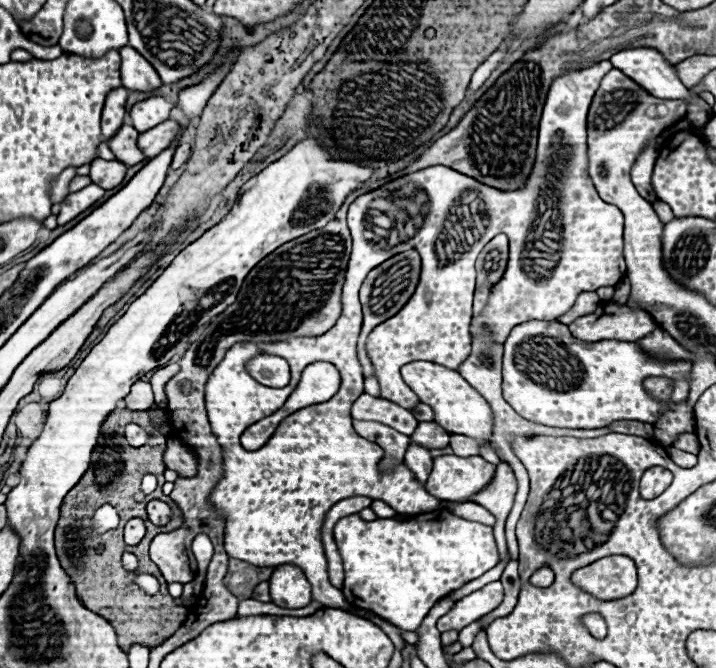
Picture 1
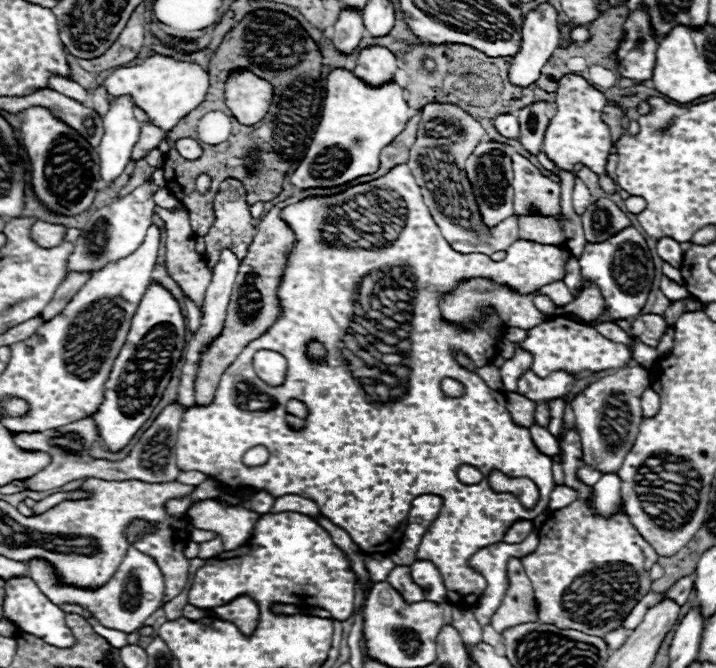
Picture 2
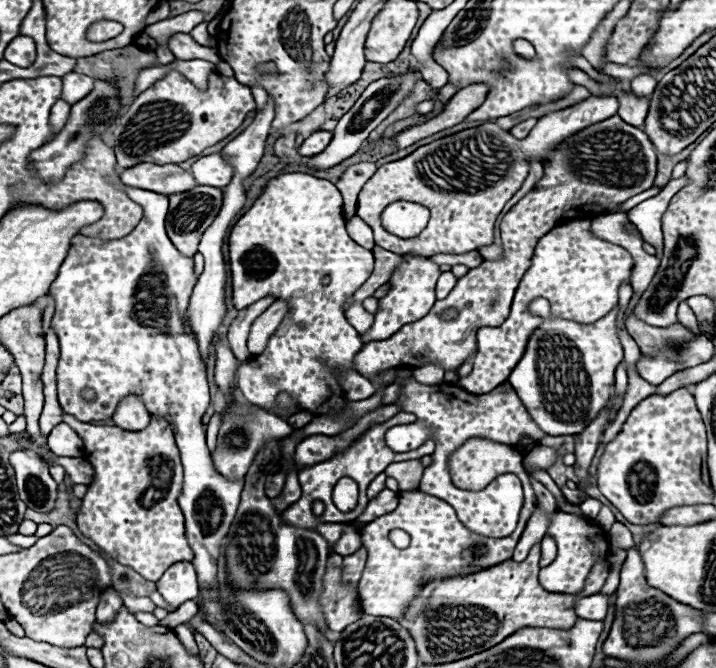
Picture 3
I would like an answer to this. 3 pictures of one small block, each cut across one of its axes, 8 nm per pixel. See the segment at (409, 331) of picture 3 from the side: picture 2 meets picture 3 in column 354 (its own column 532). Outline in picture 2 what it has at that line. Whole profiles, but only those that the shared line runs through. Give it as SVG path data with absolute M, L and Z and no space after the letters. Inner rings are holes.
M516 348L514 356L508 358L502 366L500 366L500 378L504 384L506 392L516 392L516 384L520 380L520 376L530 370L534 358L530 352L526 352L524 348Z

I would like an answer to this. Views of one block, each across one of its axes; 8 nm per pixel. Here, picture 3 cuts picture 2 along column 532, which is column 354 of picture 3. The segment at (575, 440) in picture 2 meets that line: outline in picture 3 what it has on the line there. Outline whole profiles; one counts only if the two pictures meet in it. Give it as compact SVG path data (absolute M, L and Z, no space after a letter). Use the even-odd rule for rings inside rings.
M360 546L354 554L344 556L344 560L342 560L342 580L346 584L358 584L358 578L360 578L362 570L364 570L367 554L366 548Z

